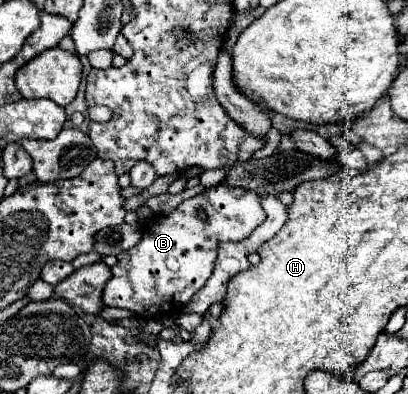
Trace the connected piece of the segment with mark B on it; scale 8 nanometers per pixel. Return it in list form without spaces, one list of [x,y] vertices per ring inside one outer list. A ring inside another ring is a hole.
[[[218,184],[184,200],[170,214],[152,218],[138,246],[118,256],[112,278],[102,290],[104,306],[124,308],[140,318],[178,316],[180,312],[176,310],[186,306],[210,278],[216,260],[216,242],[242,242],[264,220],[266,212],[260,206],[260,196],[244,188]],[[198,212],[204,212],[206,220],[198,218]]]

